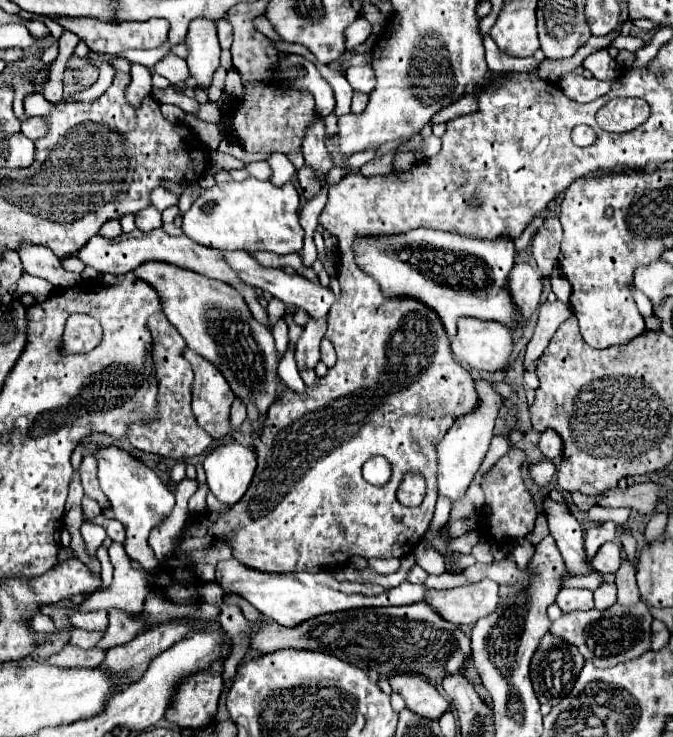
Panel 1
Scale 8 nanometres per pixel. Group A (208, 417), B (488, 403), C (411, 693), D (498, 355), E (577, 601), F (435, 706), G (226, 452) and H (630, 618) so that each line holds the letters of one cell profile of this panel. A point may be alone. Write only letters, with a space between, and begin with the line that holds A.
A
B
C F
D
E
G
H

